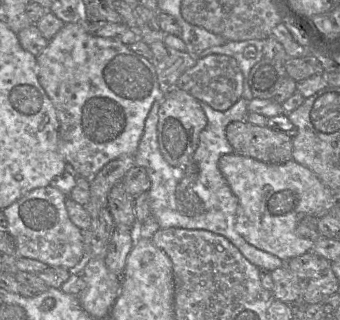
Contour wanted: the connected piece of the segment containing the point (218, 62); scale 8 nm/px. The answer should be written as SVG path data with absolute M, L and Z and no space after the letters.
M210 54L197 60L196 64L186 70L178 79L176 87L188 92L200 102L208 104L217 111L226 111L233 106L243 93L243 74L237 61L230 56L220 54Z

